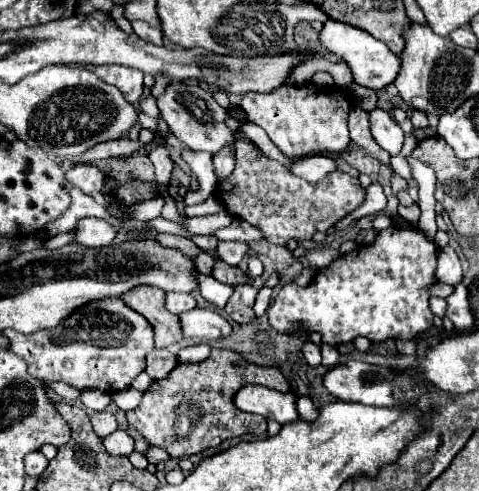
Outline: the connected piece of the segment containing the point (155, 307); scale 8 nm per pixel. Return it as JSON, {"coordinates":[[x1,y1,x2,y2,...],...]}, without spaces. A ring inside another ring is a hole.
{"coordinates":[[146,286,144,290,134,290,132,294,124,294,122,300,152,324,156,348,168,348,182,340,184,334,180,318,166,310,164,292]]}

